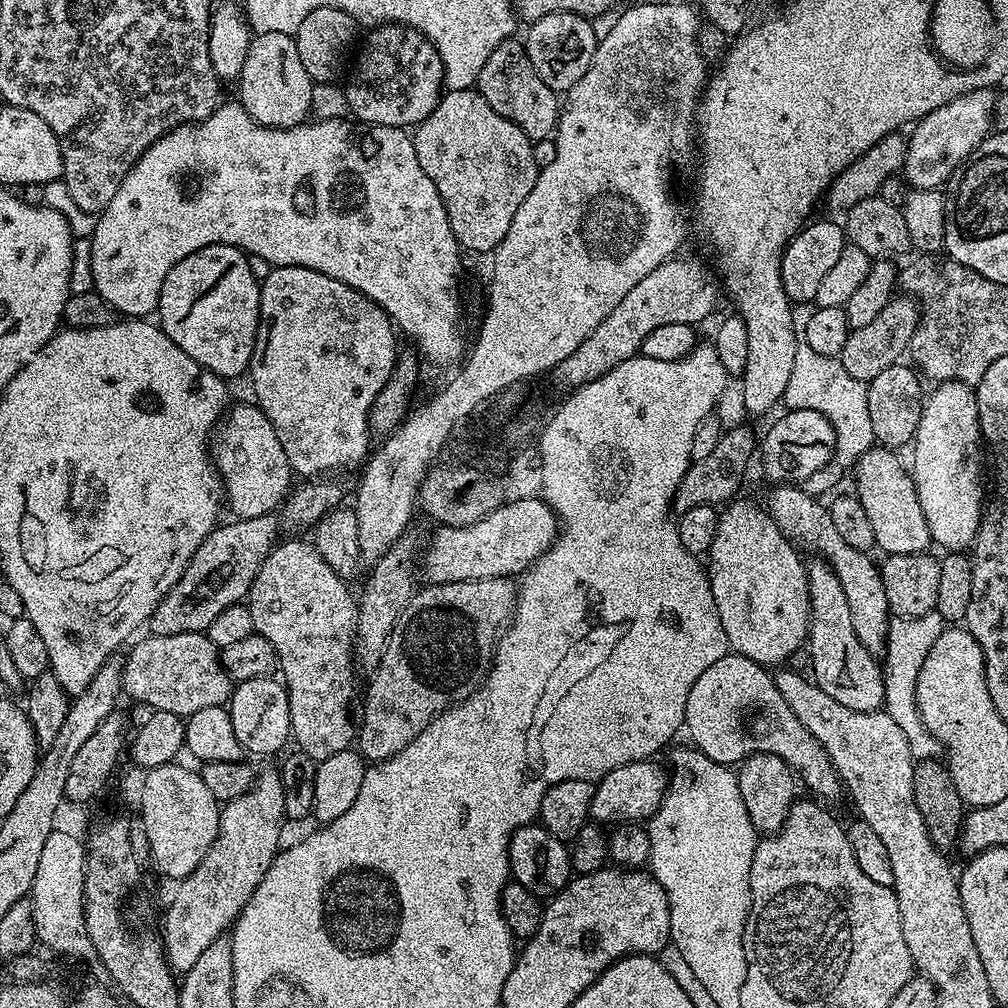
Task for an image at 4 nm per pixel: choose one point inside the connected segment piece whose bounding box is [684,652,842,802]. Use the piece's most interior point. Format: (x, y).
(735, 710)

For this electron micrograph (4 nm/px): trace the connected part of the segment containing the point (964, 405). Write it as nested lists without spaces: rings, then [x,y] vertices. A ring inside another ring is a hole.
[[[945,380],[939,386],[927,393],[924,401],[924,409],[922,410],[922,418],[918,422],[918,430],[916,431],[916,438],[912,452],[912,464],[910,460],[910,471],[912,478],[916,482],[916,489],[918,490],[918,502],[922,502],[922,514],[926,514],[926,526],[930,526],[932,531],[933,541],[938,545],[941,544],[944,550],[948,552],[964,552],[971,549],[976,542],[976,532],[980,529],[980,518],[986,507],[986,488],[980,485],[980,448],[982,449],[982,437],[980,434],[980,419],[978,418],[978,406],[976,405],[976,393],[971,387],[957,380]]]

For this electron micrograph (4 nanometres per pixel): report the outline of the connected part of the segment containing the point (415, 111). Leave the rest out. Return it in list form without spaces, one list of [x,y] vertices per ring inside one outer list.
[[[377,24],[369,32],[351,61],[348,84],[343,85],[350,113],[366,124],[411,129],[438,106],[444,88],[442,58],[423,34],[404,24]]]

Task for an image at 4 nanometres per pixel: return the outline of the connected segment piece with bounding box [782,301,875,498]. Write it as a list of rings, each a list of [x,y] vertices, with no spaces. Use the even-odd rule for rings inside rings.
[[[813,301],[806,303],[796,304],[792,310],[792,321],[794,322],[795,330],[795,356],[793,369],[790,370],[790,379],[786,384],[786,390],[784,391],[783,405],[789,410],[810,410],[816,411],[826,417],[830,422],[833,432],[835,432],[835,444],[833,448],[833,457],[830,463],[827,464],[824,469],[810,474],[810,476],[801,481],[800,487],[804,492],[811,496],[820,498],[822,494],[828,492],[831,493],[832,489],[844,476],[846,470],[853,469],[856,464],[856,460],[866,450],[872,448],[875,445],[874,430],[870,421],[869,412],[869,394],[868,385],[865,381],[851,377],[843,366],[841,366],[837,357],[815,354],[811,349],[810,344],[806,342],[806,324],[809,322],[809,318],[814,313],[816,307]]]

